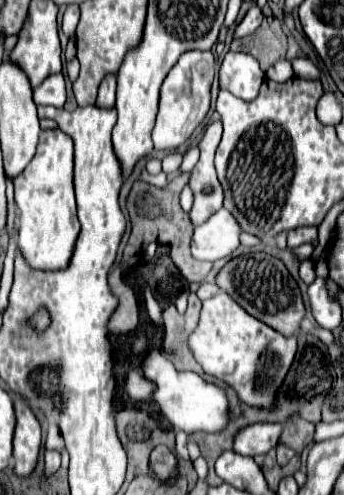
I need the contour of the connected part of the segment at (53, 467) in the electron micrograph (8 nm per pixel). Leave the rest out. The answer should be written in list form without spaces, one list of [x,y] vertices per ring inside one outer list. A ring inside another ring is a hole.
[[[44,452],[44,476],[48,478],[60,468],[60,454],[58,452]]]

